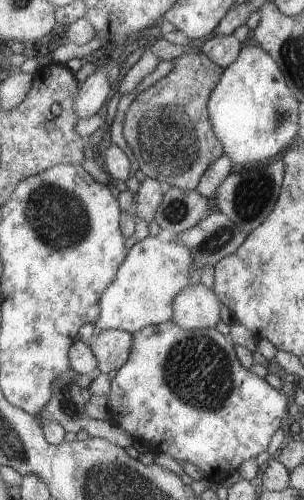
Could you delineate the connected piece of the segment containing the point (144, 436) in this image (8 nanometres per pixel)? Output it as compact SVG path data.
M170 321L143 327L132 334L133 343L129 359L122 367L118 368L114 378L110 380L109 401L107 404L109 407L109 417L112 422L124 427L133 439L142 439L147 445L148 451L152 453L164 452L166 455L170 455L177 463L185 461L186 463L196 465L202 471L202 475L211 483L222 480L229 473L237 471L238 466L244 460L256 457L258 453L266 451L270 437L280 427L280 421L282 421L284 413L287 412L286 405L288 405L288 399L286 399L286 395L280 393L280 390L276 391L276 389L272 389L264 381L264 378L254 375L250 370L244 369L240 365L235 354L234 344L230 341L229 337L220 334L214 328L187 330L186 328L178 327Z

